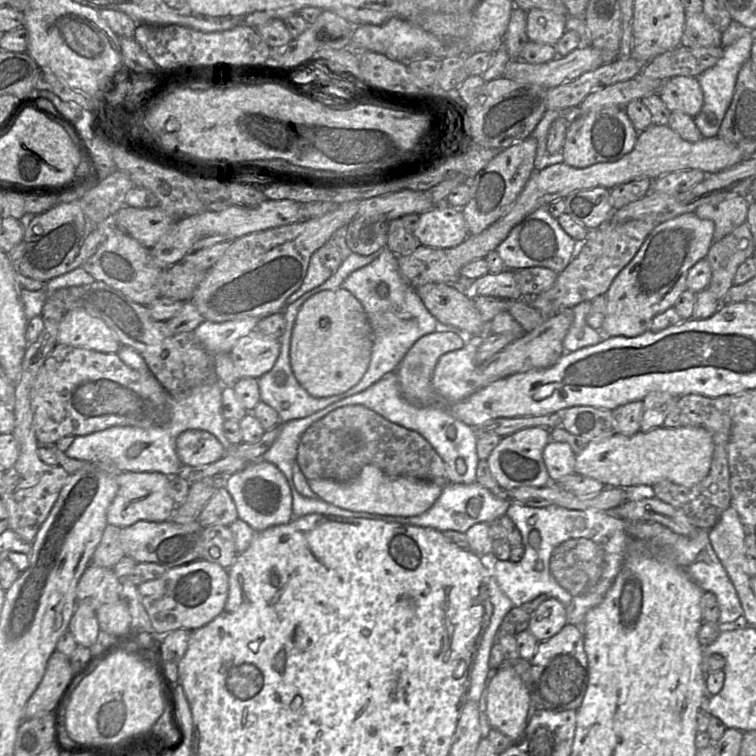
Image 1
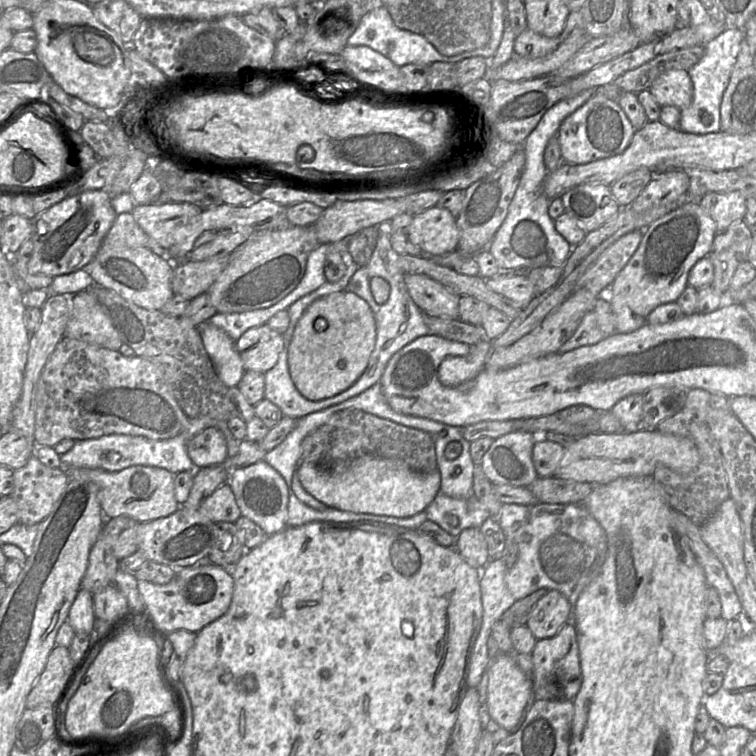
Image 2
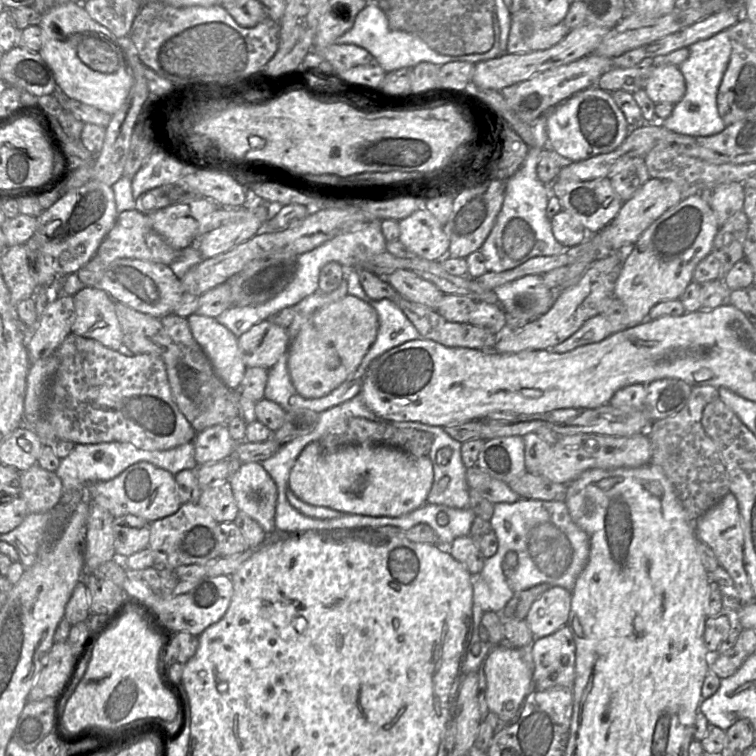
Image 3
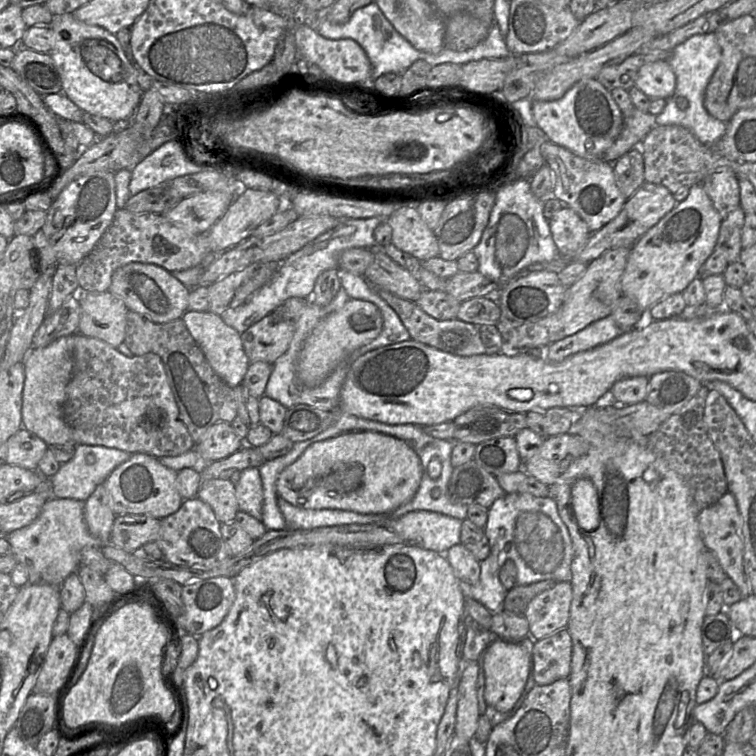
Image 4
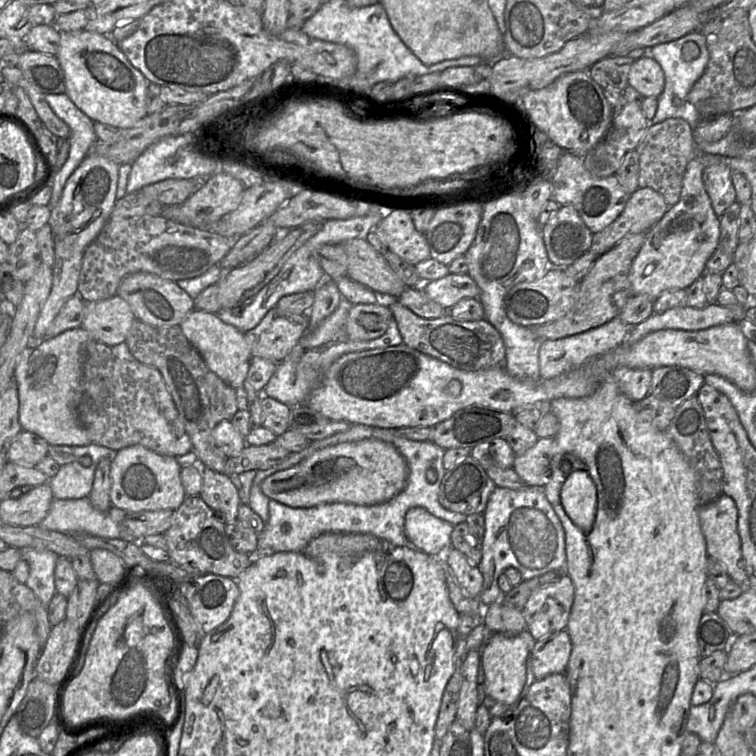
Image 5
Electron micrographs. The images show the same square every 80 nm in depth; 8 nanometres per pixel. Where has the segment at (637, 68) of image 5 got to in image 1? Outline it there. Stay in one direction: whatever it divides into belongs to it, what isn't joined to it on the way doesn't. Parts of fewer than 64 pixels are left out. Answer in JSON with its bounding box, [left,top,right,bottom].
[658,75,704,117]

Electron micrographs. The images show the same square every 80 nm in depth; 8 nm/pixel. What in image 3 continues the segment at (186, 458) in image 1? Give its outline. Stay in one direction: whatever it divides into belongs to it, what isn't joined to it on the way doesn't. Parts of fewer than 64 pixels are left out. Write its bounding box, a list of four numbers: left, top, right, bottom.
[194,424,237,466]

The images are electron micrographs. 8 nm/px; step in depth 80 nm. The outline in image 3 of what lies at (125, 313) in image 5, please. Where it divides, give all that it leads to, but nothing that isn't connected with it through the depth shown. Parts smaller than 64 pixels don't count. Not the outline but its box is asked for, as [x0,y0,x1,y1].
[72,286,122,350]

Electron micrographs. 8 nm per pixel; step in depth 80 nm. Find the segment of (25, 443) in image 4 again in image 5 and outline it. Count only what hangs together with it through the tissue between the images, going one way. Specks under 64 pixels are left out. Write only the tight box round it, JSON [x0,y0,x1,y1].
[7,430,50,466]

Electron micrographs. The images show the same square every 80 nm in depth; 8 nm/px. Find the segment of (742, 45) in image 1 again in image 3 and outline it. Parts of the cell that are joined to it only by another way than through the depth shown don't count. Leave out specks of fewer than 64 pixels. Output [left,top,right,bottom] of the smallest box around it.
[657,31,731,137]

